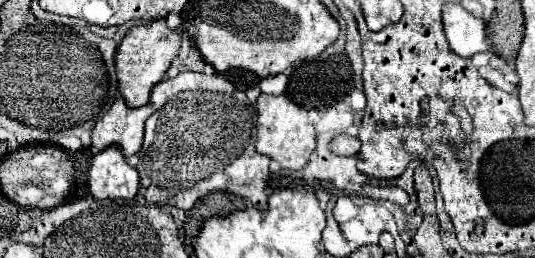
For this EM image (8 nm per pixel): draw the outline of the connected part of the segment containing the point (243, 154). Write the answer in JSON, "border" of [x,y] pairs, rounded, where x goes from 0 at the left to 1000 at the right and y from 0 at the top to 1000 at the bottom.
{"border":[[[335,279],[320,310],[290,326],[282,357],[282,411],[290,434],[271,473],[271,543],[260,589],[256,667],[264,682],[264,752],[275,791],[290,798],[327,798],[338,814],[357,814],[368,775],[394,744],[428,744],[469,775],[473,806],[499,814],[499,690],[507,612],[477,581],[477,442],[458,357],[439,341],[413,287],[376,287],[376,279]]]}

